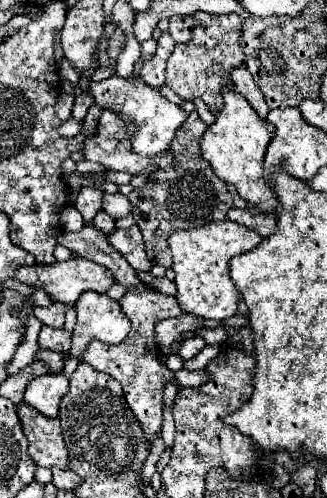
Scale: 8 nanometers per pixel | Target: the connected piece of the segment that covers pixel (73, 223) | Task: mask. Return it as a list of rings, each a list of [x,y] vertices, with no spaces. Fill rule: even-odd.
[[[66,206],[66,208],[62,210],[62,226],[64,226],[64,230],[68,230],[68,232],[78,232],[78,230],[84,226],[82,214],[80,214],[74,206]]]

